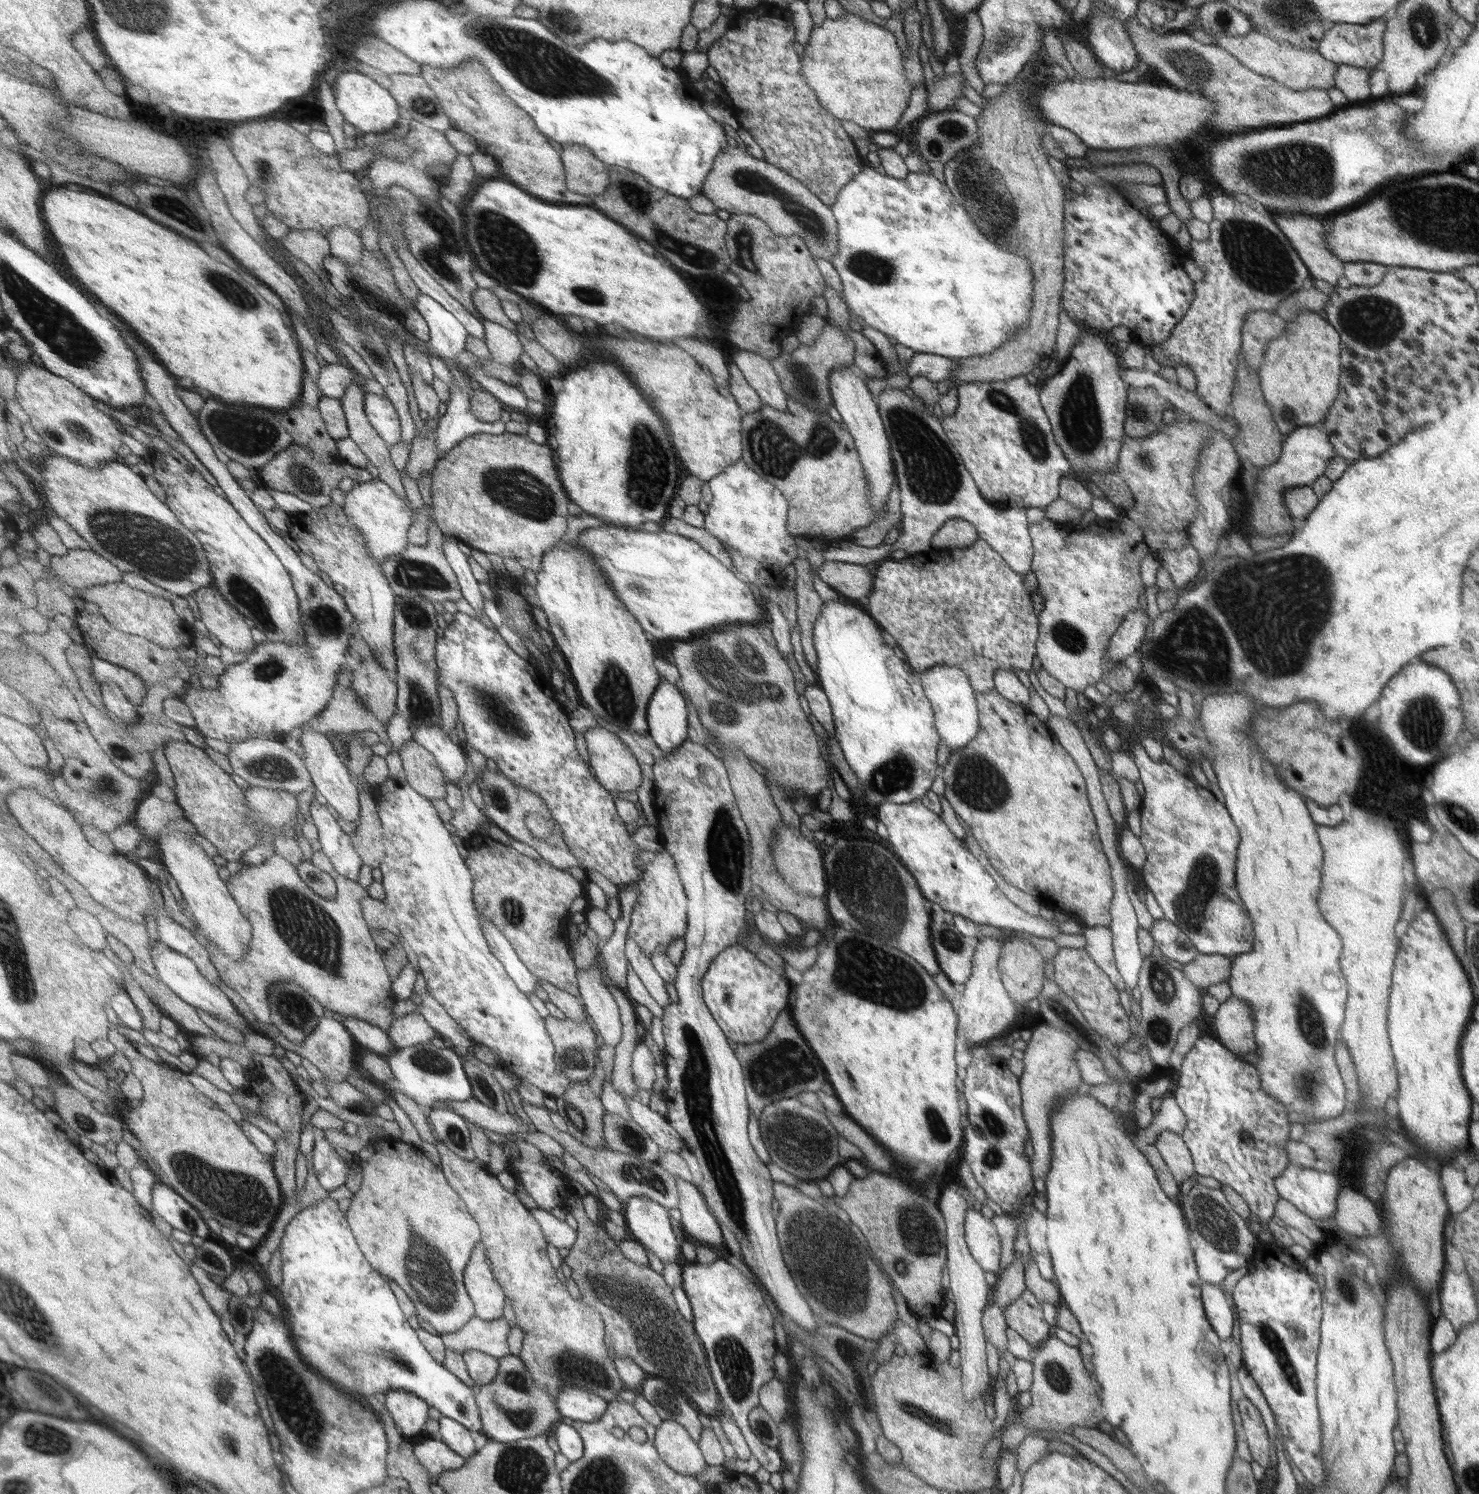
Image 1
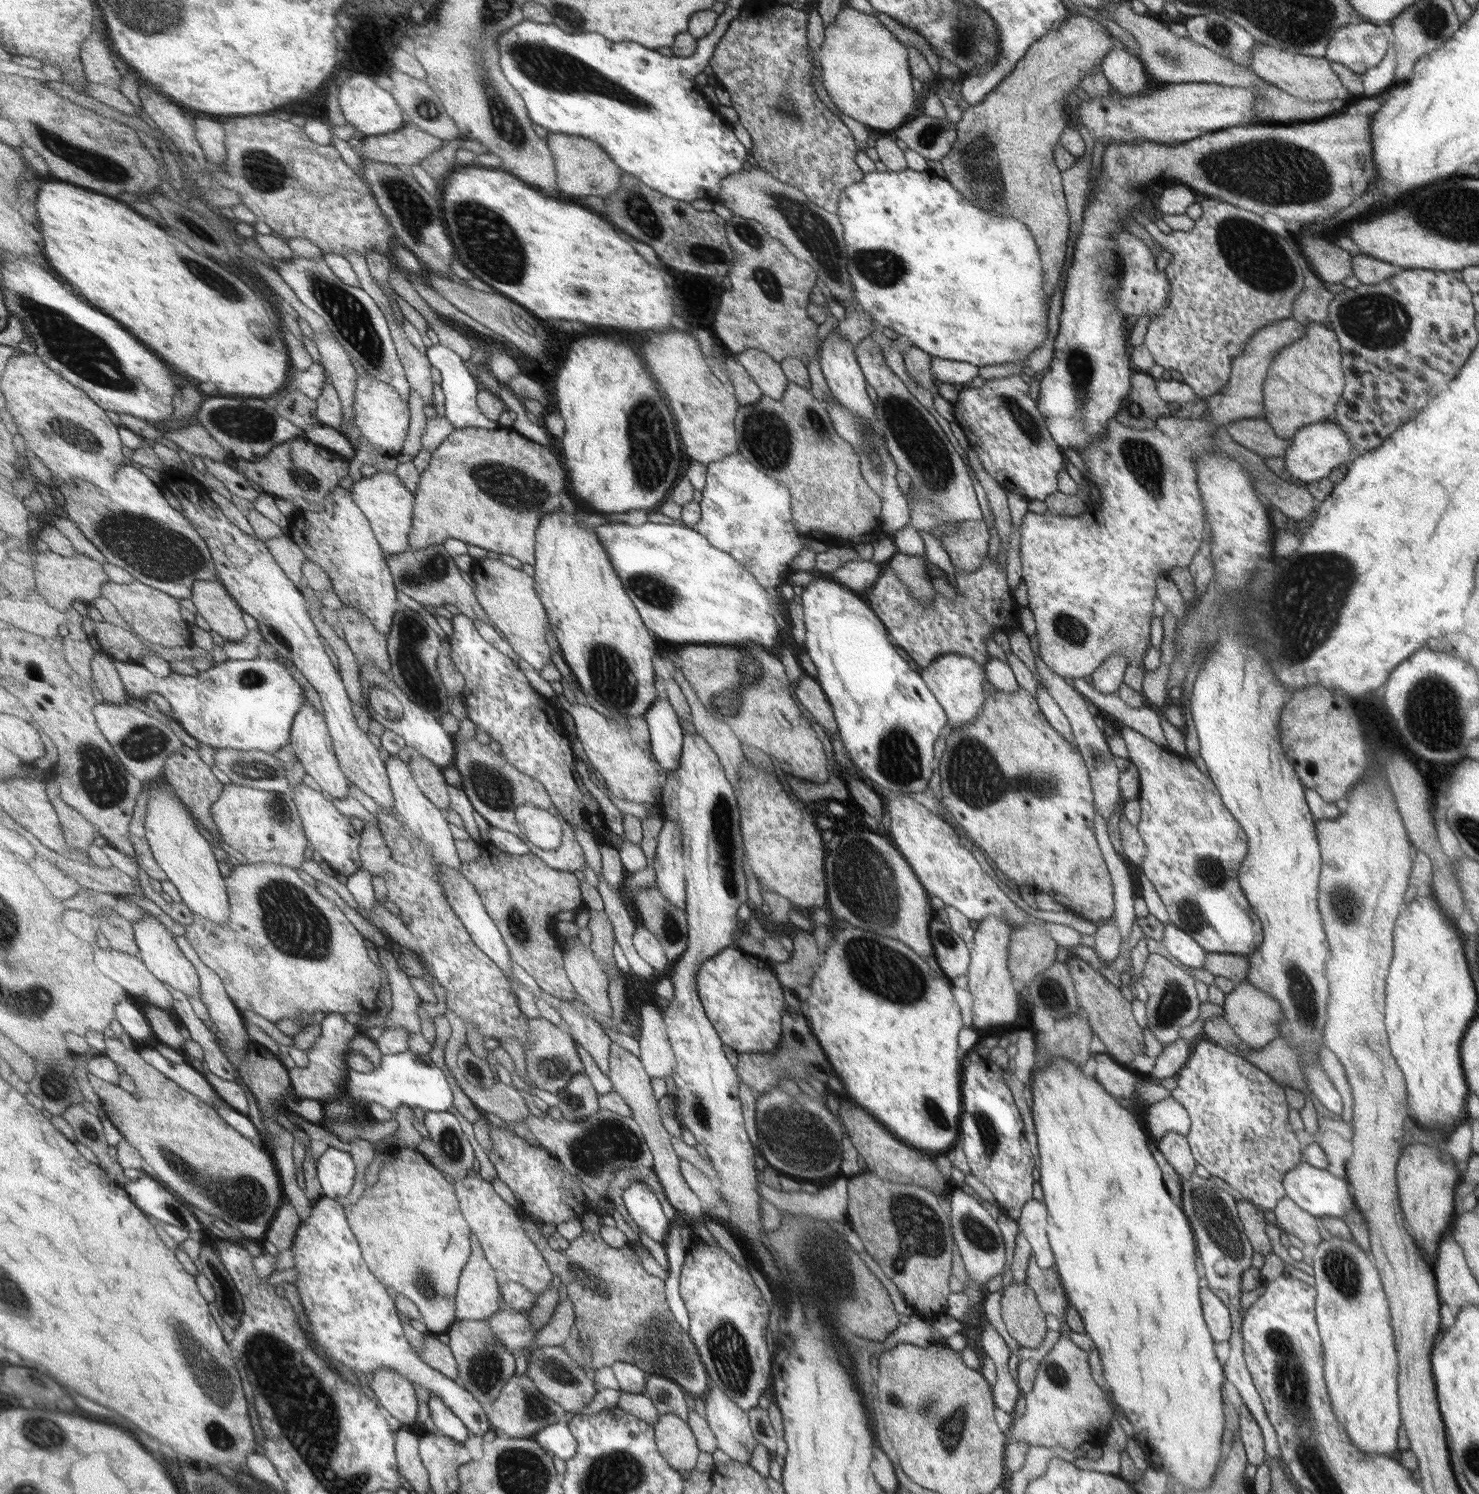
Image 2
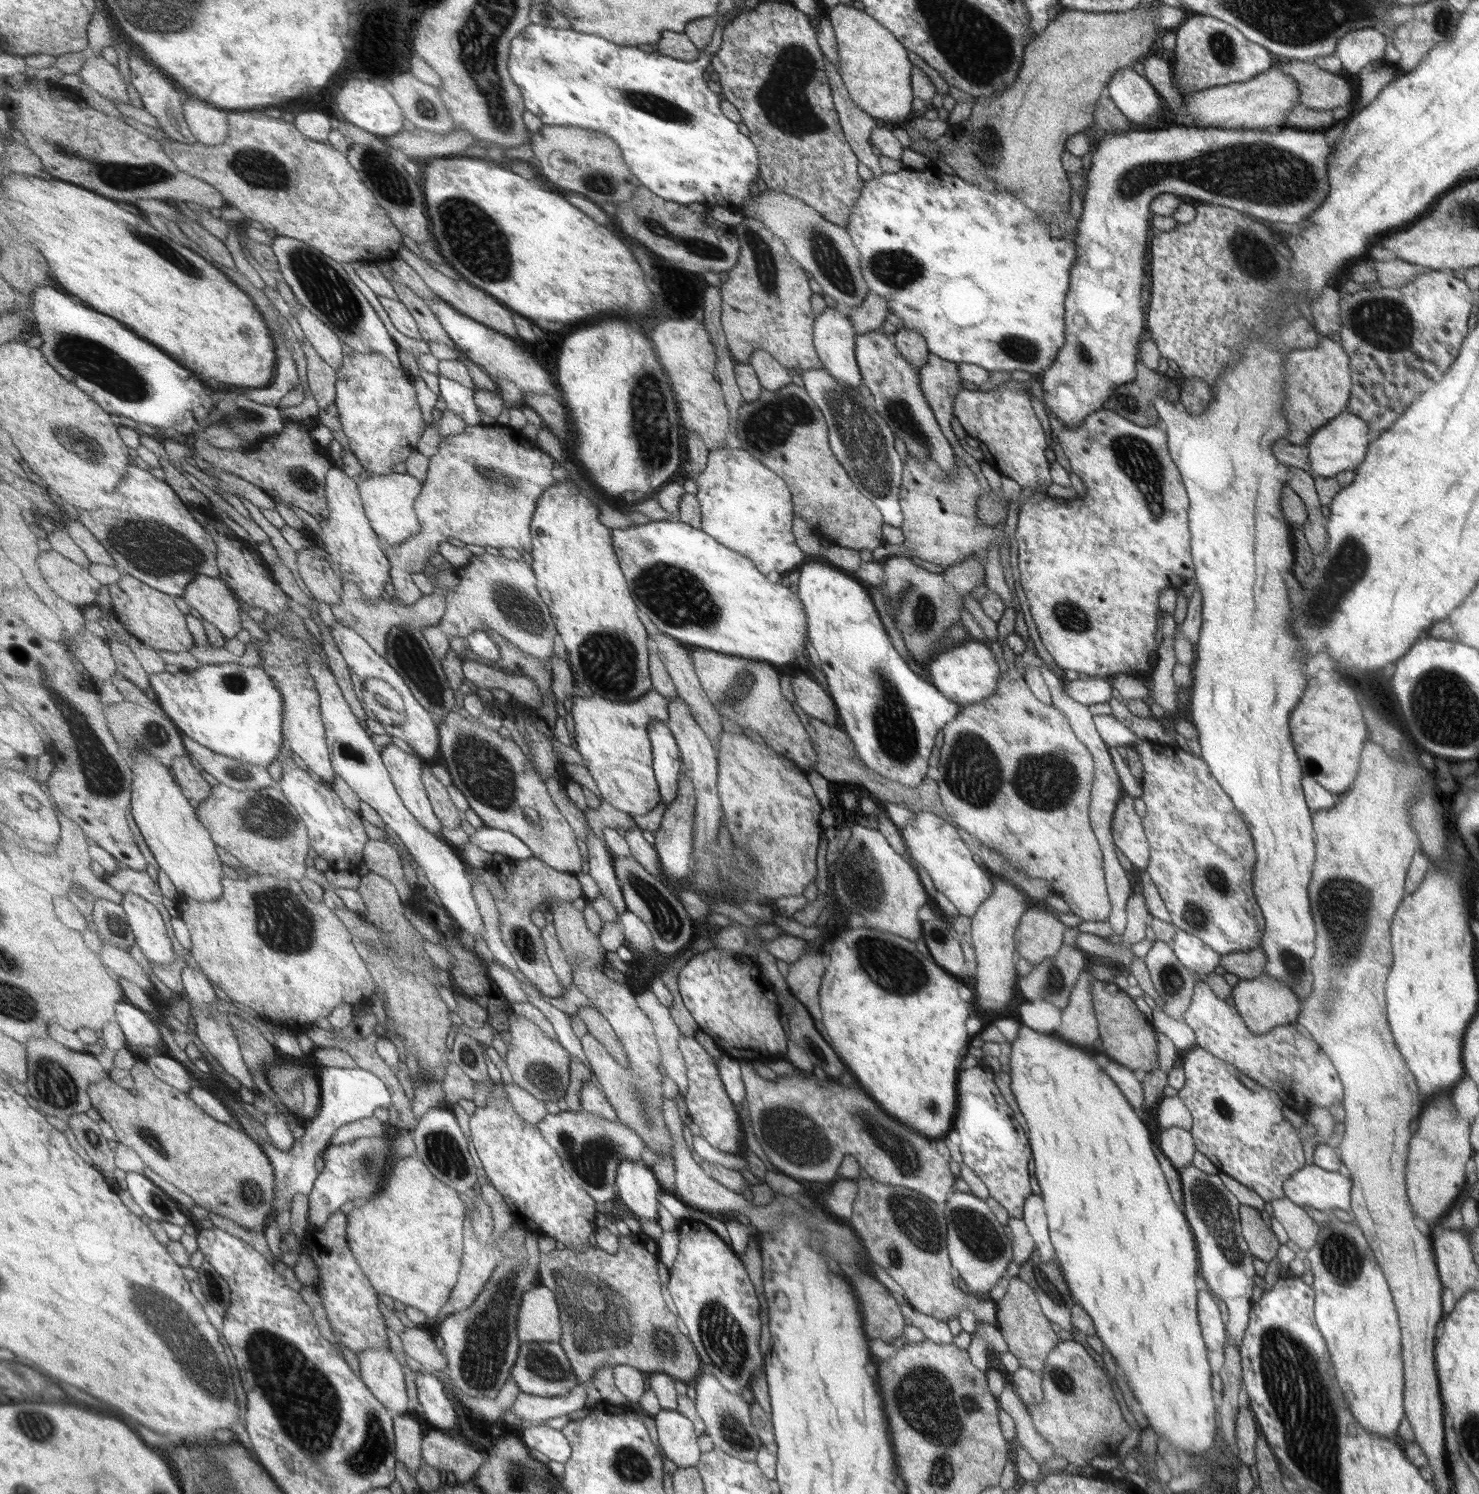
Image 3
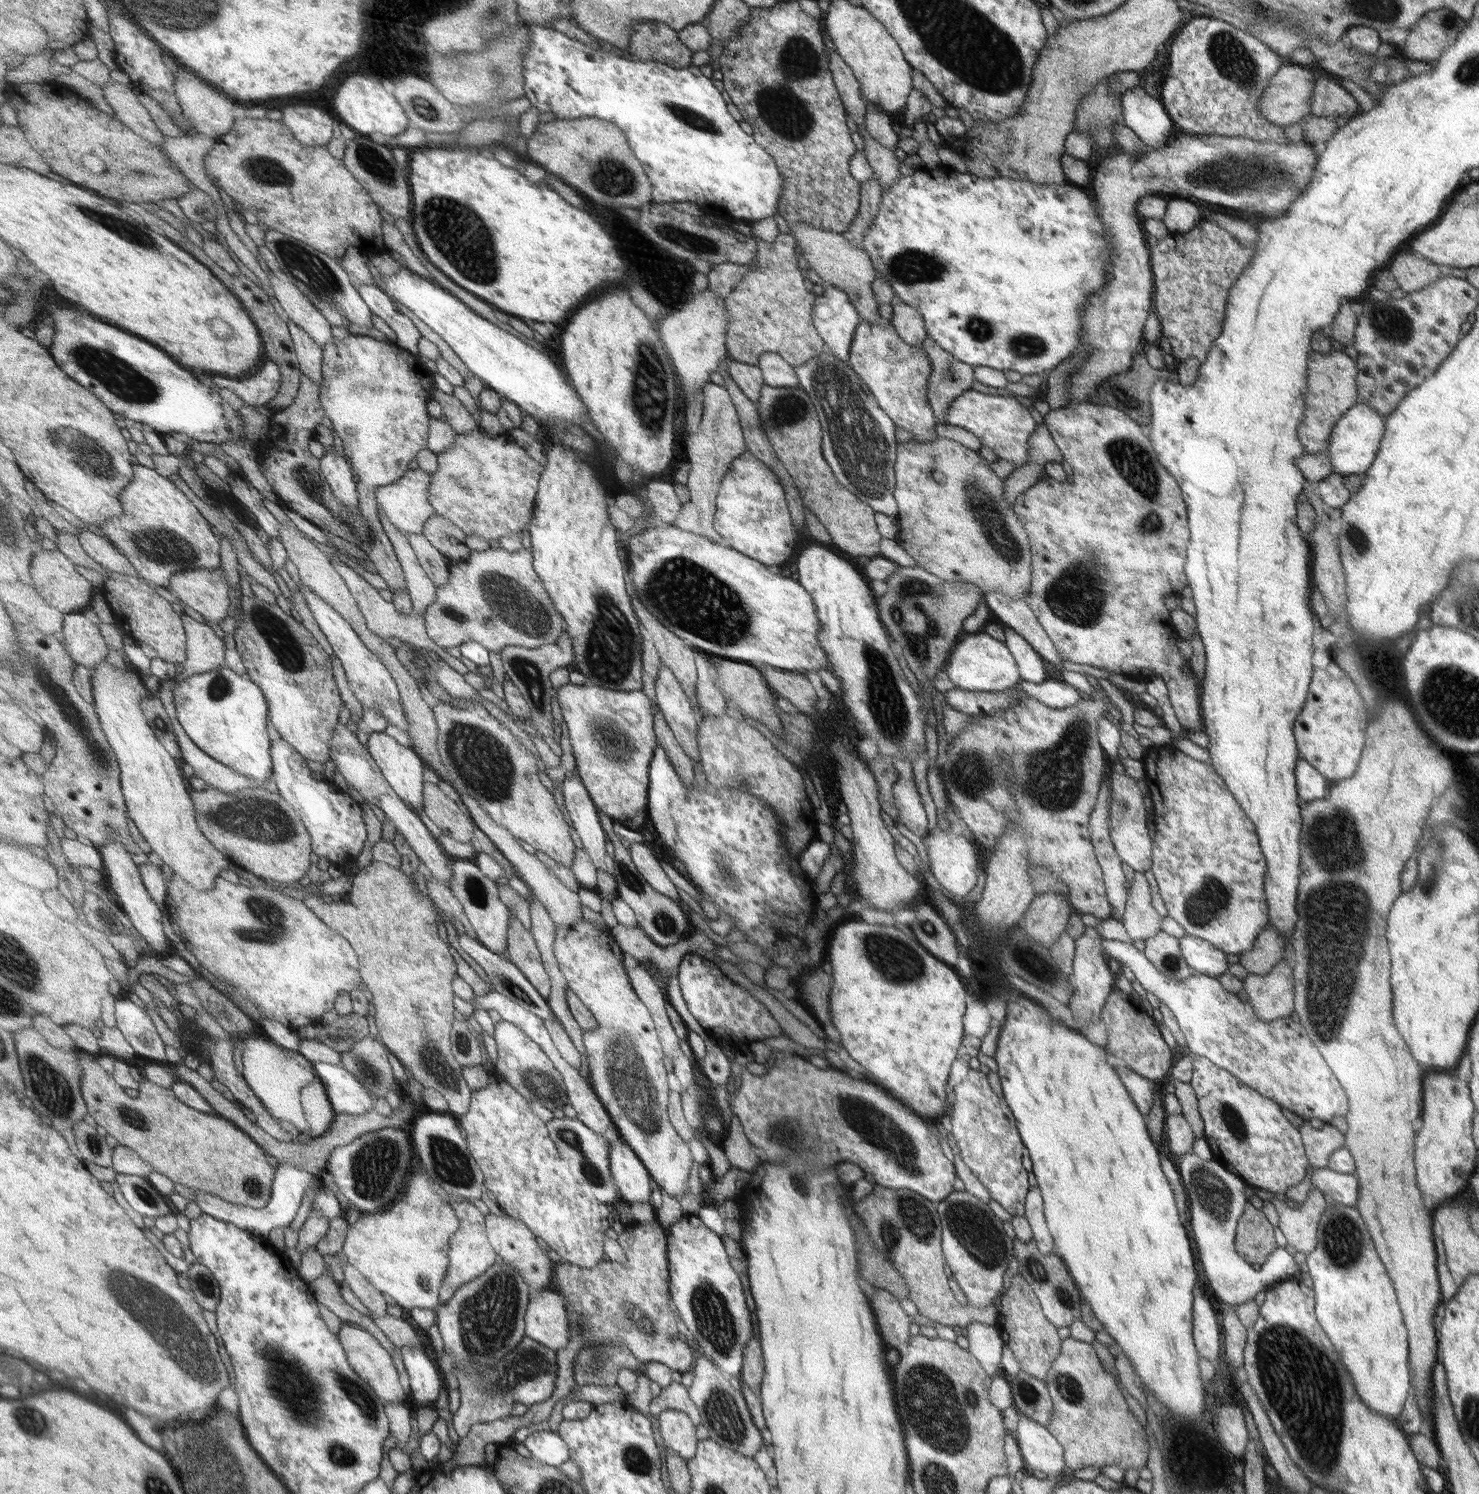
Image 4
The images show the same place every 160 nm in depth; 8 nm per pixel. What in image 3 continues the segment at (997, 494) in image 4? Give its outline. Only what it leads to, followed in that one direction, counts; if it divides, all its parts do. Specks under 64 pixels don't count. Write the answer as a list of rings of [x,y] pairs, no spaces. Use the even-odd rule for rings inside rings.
[[[908,452],[904,460],[899,490],[903,523],[898,528],[905,540],[901,546],[882,545],[874,549],[871,551],[871,562],[885,556],[906,557],[909,554],[941,569],[961,563],[961,560],[969,557],[975,557],[977,563],[983,566],[991,541],[995,541],[995,545],[1001,549],[1001,533],[997,527],[988,527],[978,521],[977,500],[981,490],[975,475],[961,464],[940,481],[930,476],[926,468]]]

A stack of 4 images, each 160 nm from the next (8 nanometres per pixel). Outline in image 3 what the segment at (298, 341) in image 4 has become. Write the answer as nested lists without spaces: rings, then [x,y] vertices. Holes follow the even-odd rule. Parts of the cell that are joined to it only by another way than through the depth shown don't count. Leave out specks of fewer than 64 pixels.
[[[307,338],[300,342],[307,355],[309,388],[319,408],[324,409],[330,404],[336,404],[337,398],[336,370],[315,350],[313,343]]]

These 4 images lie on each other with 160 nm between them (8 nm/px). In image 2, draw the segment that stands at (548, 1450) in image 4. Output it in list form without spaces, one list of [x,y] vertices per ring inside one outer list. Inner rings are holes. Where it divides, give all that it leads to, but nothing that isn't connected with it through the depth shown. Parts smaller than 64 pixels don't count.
[[[566,1422],[552,1424],[540,1430],[533,1438],[541,1445],[541,1448],[553,1452],[561,1460],[571,1460],[578,1451],[577,1439]]]

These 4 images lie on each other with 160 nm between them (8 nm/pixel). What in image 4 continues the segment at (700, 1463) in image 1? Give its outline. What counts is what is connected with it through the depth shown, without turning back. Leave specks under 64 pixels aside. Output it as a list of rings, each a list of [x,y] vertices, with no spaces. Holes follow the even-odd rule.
[[[664,1410],[657,1419],[664,1444],[686,1461],[692,1459],[700,1443],[692,1418],[680,1410]]]

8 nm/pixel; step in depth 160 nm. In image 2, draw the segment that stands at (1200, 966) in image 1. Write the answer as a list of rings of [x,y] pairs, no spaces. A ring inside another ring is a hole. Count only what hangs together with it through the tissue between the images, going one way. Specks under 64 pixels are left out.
[[[1207,953],[1202,968],[1214,977],[1222,976],[1237,985],[1247,980],[1250,960],[1246,955]]]

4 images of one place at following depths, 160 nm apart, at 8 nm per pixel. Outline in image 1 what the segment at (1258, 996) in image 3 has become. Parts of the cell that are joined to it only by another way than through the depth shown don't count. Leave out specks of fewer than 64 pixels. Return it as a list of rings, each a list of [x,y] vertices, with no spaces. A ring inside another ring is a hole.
[[[1231,995],[1218,1006],[1212,1024],[1217,1041],[1235,1056],[1241,1058],[1241,1054],[1257,1049],[1253,1038],[1253,1012],[1245,1001]]]

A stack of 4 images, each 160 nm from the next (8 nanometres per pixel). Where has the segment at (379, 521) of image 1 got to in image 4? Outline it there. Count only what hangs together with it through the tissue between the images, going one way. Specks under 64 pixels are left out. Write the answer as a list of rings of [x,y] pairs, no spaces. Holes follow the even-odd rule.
[[[421,468],[409,469],[399,482],[377,490],[378,503],[398,529],[406,533],[423,533],[428,520],[438,513],[430,501],[432,478],[432,473]]]

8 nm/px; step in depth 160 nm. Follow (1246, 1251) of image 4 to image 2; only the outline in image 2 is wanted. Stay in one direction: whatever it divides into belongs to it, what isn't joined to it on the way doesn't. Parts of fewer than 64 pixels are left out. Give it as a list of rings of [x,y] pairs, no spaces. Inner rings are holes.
[[[1237,1201],[1240,1212],[1240,1223],[1244,1227],[1247,1240],[1253,1245],[1253,1252],[1267,1256],[1271,1252],[1271,1244],[1265,1236],[1265,1220],[1255,1205],[1248,1201]]]

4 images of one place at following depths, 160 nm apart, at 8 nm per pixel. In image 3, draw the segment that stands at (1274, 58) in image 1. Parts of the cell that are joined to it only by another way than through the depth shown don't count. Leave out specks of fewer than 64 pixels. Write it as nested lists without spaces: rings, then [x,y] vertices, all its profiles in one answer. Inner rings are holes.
[[[1291,59],[1280,64],[1279,60],[1277,60],[1277,70],[1281,70],[1287,76],[1295,79],[1297,90],[1299,90],[1300,103],[1309,109],[1331,111],[1333,108],[1339,108],[1339,106],[1350,105],[1352,85],[1347,84],[1338,75],[1333,75],[1317,68],[1312,61]]]

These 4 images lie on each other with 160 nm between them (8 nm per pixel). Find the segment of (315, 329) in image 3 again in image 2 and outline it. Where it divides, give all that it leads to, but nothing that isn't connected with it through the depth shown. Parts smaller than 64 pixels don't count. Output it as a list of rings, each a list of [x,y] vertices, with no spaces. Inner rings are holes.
[[[314,333],[314,340],[320,352],[319,362],[329,373],[333,386],[338,390],[344,406],[345,417],[349,417],[351,426],[356,426],[354,402],[356,401],[356,384],[358,373],[351,364],[350,355],[336,338],[324,333]]]

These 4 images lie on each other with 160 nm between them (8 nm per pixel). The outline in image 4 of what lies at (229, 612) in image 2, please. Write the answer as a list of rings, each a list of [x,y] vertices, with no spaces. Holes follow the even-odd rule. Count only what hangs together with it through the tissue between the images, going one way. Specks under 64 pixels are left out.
[[[223,568],[217,570],[193,570],[191,572],[177,572],[171,576],[171,590],[185,605],[199,612],[206,621],[221,624],[227,618],[229,610],[229,590],[231,585]]]

